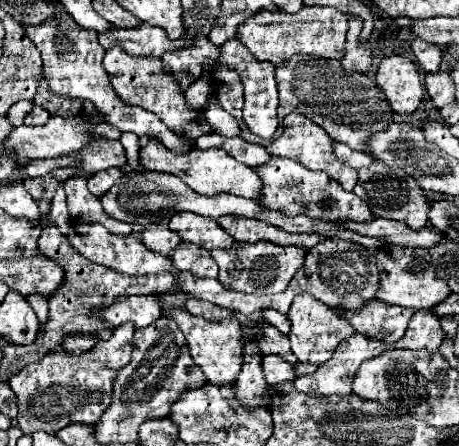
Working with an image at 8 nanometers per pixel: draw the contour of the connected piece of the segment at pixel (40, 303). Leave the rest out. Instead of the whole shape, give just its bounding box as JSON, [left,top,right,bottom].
[27,294,47,322]

